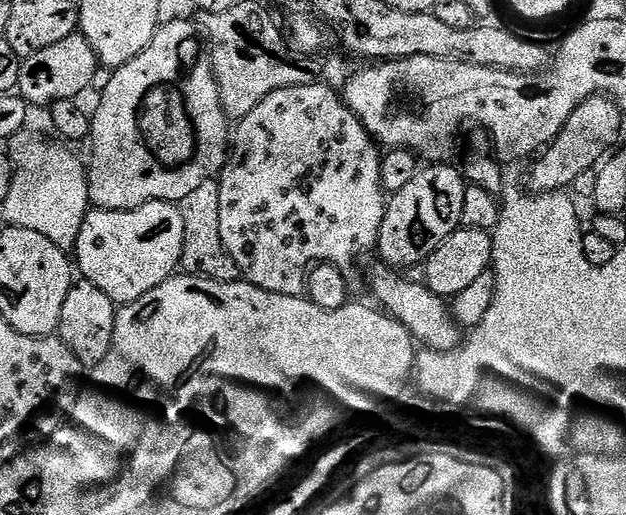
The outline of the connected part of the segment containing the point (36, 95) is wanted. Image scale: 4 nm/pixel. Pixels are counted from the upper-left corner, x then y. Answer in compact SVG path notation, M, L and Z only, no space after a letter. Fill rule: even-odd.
M76 34L26 57L19 65L17 92L31 106L35 104L50 106L61 99L75 100L94 82L95 71L100 71L100 68L93 46L89 46L89 42L82 34Z

